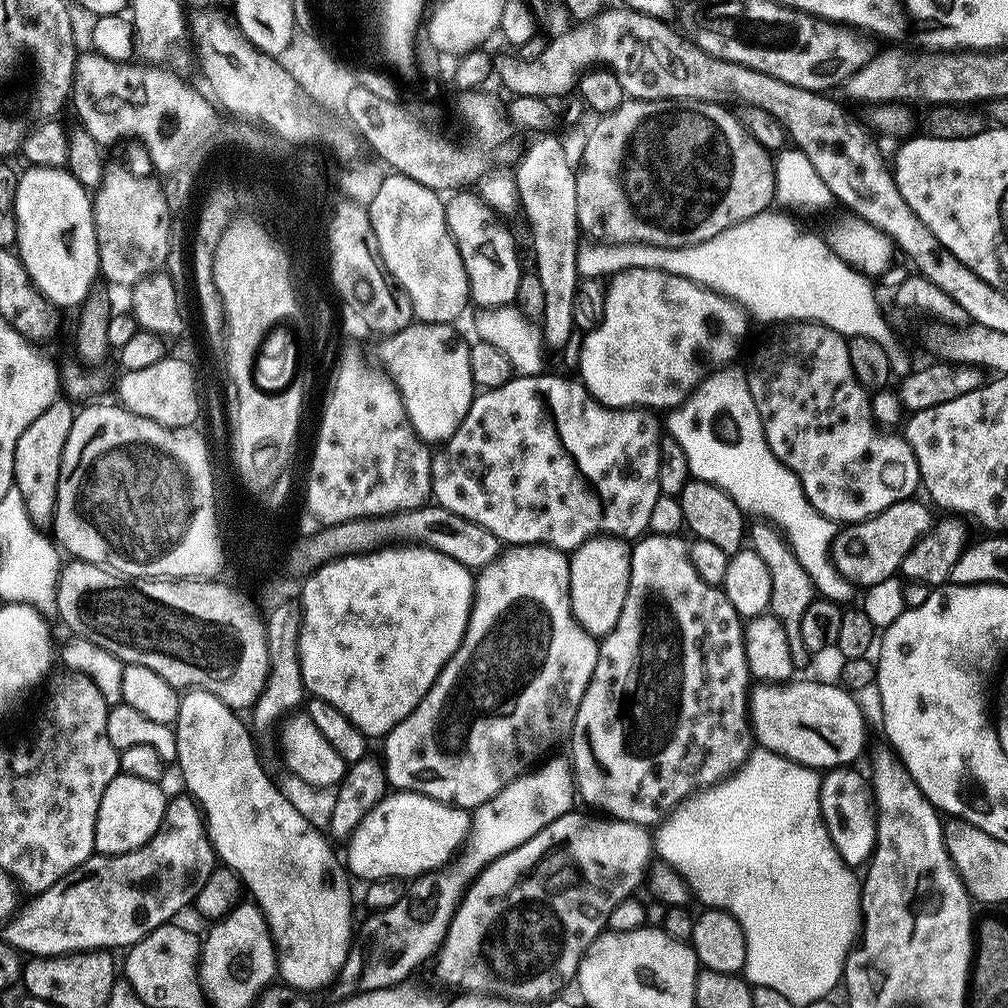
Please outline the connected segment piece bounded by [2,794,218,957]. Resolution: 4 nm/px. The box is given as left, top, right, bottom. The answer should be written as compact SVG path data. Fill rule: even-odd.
M173 796L167 801L160 828L142 846L117 856L94 854L70 874L63 876L45 892L33 895L28 905L21 907L3 925L2 939L19 953L33 956L64 956L68 952L93 950L127 950L146 934L175 921L184 907L195 901L198 890L217 867L216 851L208 843L208 830L199 804L191 796Z

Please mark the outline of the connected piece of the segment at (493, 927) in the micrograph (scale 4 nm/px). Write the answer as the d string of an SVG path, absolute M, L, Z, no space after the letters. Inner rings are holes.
M579 810L568 812L562 818L550 822L541 832L534 834L522 846L502 854L497 860L492 860L477 874L475 880L468 886L467 892L461 898L452 921L448 927L446 938L440 944L440 951L434 957L436 964L436 976L444 984L461 984L461 989L469 993L481 993L486 996L497 996L499 1000L517 1000L520 1005L540 1004L559 997L560 992L567 984L571 985L576 978L576 971L580 968L580 960L586 954L586 950L597 940L601 932L608 928L610 910L618 906L618 902L629 899L636 887L643 885L646 880L646 873L654 860L654 836L645 825L631 824L625 820L613 820L601 818L596 814L583 816Z

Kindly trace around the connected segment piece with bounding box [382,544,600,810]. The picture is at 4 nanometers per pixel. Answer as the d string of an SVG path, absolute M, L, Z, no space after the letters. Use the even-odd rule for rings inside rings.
M517 544L501 551L499 559L492 564L479 569L474 580L474 595L472 597L472 613L468 616L468 625L464 631L458 650L448 659L446 666L440 669L434 686L418 702L418 706L398 726L394 726L388 735L383 737L384 756L382 765L385 778L393 789L402 792L420 792L444 804L451 804L465 810L475 810L479 804L485 804L490 798L523 776L525 772L537 767L560 743L567 741L572 735L574 718L578 714L578 706L582 702L582 694L586 694L586 686L594 674L594 666L600 657L600 645L597 637L591 636L577 622L572 613L570 602L570 566L569 557L542 544Z

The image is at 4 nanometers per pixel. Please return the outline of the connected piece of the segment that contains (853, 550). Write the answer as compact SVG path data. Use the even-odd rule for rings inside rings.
M913 498L894 502L894 506L890 506L885 512L879 512L868 520L861 520L859 524L841 527L837 531L834 559L836 568L847 580L856 586L880 584L899 573L900 563L905 555L934 527L933 509L927 503L919 504L918 501L919 499Z

